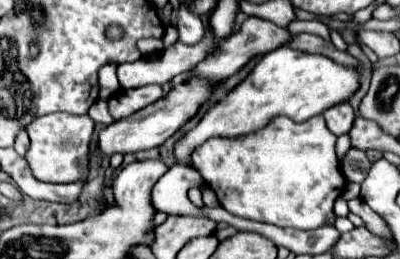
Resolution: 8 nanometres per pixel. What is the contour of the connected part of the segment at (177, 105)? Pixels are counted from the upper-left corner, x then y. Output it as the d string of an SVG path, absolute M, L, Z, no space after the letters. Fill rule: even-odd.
M195 81L175 85L165 97L151 103L149 107L143 107L143 111L107 125L99 133L97 157L111 157L115 153L125 155L125 153L135 153L135 151L159 147L163 141L167 141L181 125L185 125L197 113L199 105L209 99L213 87L215 87L215 83L195 83Z

